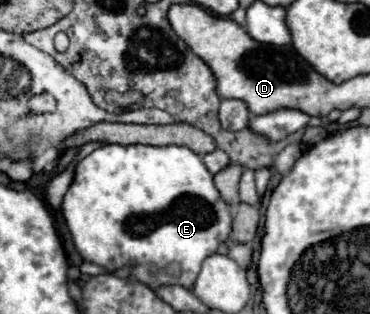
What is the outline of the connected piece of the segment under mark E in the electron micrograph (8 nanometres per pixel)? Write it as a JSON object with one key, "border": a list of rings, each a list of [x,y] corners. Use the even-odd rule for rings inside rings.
{"border":[[[104,145],[92,151],[76,165],[74,181],[62,201],[64,217],[66,211],[66,225],[84,261],[96,263],[108,271],[136,263],[132,277],[150,285],[152,289],[158,285],[192,287],[202,261],[216,253],[218,245],[228,239],[232,225],[230,209],[220,199],[212,175],[202,163],[200,155],[180,145]]]}

